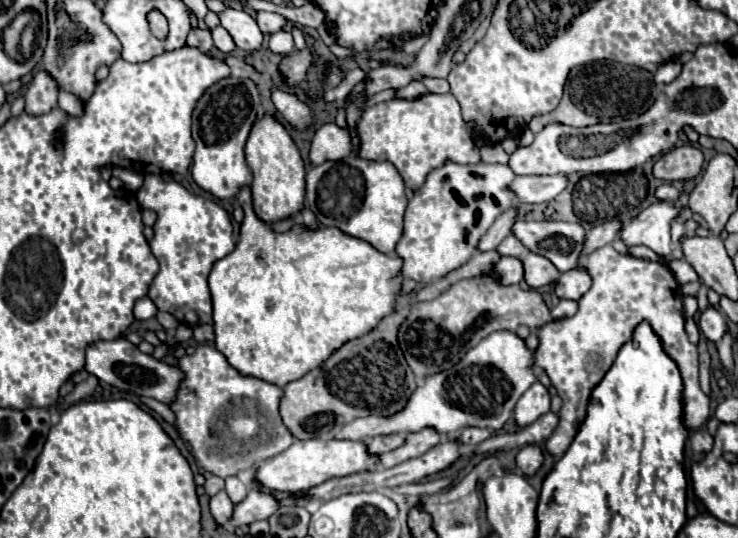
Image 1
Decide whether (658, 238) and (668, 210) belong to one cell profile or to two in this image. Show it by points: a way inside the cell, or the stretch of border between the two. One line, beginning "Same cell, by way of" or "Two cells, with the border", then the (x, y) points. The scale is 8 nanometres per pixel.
Same cell, by way of (656, 237)

